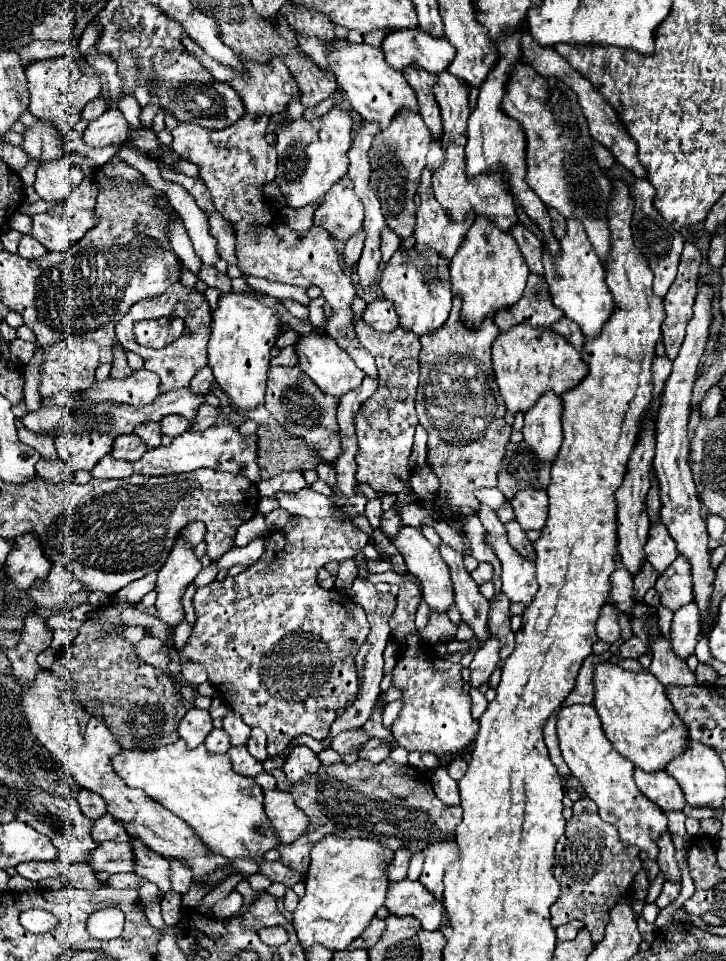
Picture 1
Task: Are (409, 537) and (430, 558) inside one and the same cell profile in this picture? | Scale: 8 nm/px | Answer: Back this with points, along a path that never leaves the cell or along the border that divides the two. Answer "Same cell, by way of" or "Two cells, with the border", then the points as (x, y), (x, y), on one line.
Same cell, by way of (417, 548)

